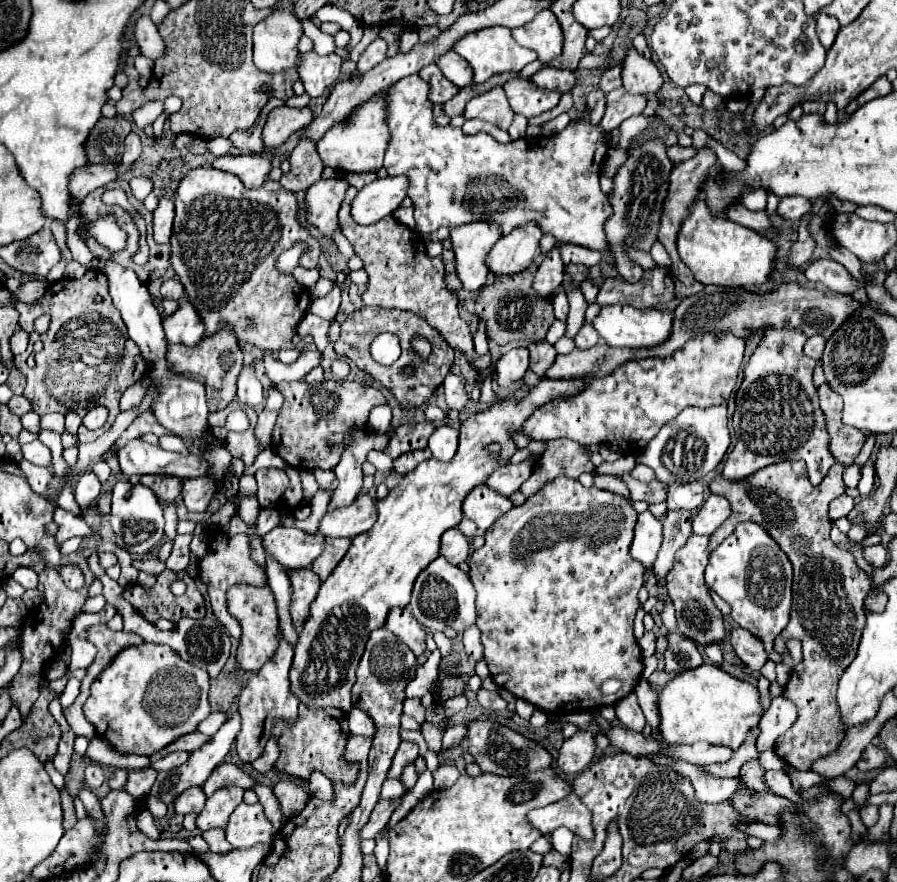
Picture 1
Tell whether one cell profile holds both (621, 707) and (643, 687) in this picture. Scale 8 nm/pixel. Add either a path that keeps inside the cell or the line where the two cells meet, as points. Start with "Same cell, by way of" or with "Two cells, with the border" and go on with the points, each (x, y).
Two cells, with the border (634, 692), (637, 694), (638, 702), (640, 703), (641, 709), (643, 710), (643, 715), (645, 716), (646, 722)

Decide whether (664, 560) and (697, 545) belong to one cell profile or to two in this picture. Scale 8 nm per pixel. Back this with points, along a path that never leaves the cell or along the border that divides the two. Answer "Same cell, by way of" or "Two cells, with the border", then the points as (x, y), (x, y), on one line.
Two cells, with the border (662, 580), (674, 565), (675, 553), (685, 545), (692, 534)

